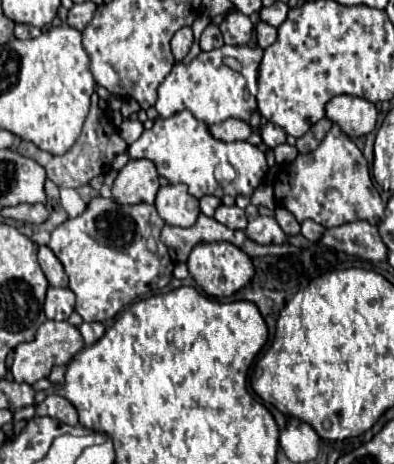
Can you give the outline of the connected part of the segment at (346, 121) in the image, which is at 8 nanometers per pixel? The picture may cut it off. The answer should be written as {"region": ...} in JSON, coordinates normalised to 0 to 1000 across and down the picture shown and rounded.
{"region":[[[848,207],[827,224],[827,254],[858,267],[888,297],[944,284],[954,250],[949,224],[904,207]]]}

